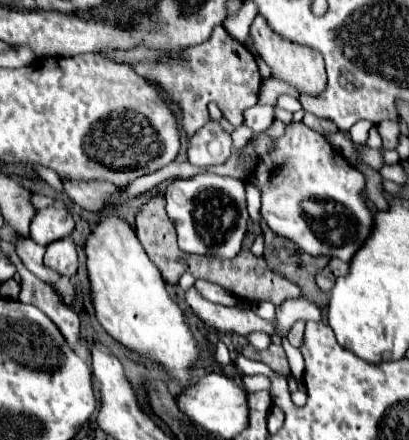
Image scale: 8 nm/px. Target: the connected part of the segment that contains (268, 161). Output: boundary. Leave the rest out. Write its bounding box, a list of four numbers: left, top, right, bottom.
[245,121,373,263]

